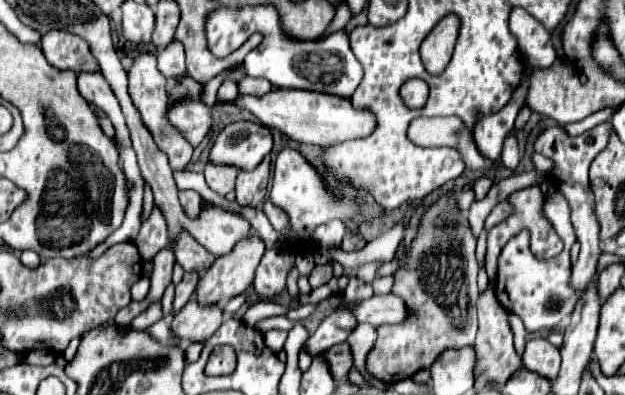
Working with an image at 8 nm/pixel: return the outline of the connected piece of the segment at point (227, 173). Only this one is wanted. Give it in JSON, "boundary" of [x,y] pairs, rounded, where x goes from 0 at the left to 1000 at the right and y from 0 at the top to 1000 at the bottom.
{"boundary":[[[333,410],[326,446],[330,446],[333,471],[355,496],[362,496],[365,486],[374,481],[374,461],[378,461],[378,425],[374,420],[339,420],[339,410]]]}

